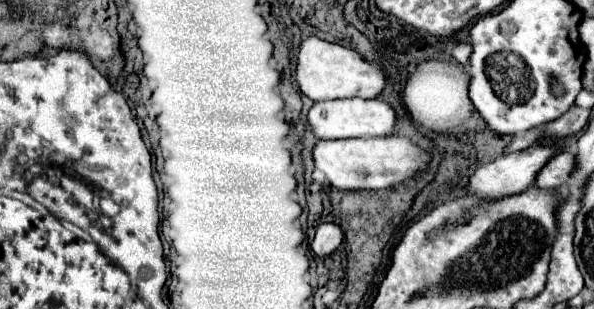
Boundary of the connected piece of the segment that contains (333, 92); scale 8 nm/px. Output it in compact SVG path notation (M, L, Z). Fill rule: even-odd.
M303 37L299 51L297 51L295 81L299 85L299 91L303 95L307 95L311 101L345 99L345 97L375 99L385 85L385 75L381 73L381 69L367 63L353 49L339 47L335 43L329 43L329 41L317 39L317 37Z

